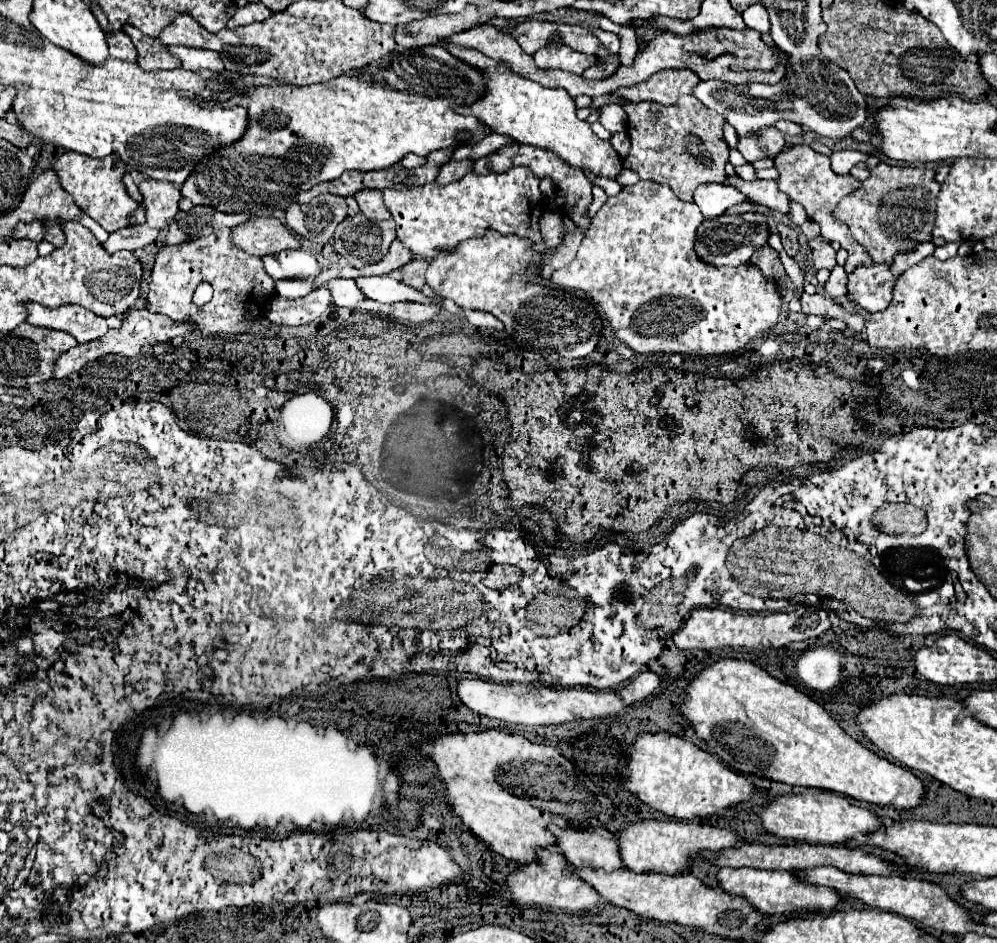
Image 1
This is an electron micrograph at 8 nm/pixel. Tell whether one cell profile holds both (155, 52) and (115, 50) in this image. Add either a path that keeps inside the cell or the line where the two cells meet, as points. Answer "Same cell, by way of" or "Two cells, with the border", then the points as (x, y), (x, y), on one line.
Two cells, with the border (121, 29), (124, 30), (130, 36), (130, 39), (132, 40), (134, 47), (136, 48), (137, 63)

